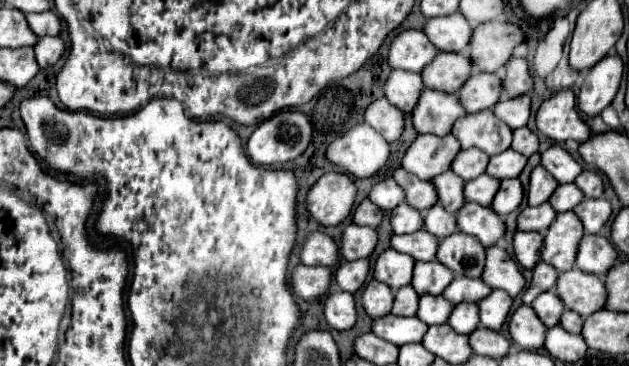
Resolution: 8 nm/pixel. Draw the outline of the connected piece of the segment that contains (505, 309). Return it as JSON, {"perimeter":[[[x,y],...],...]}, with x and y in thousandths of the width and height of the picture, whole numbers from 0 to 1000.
{"perimeter":[[[785,787],[773,814],[760,825],[763,885],[779,902],[795,902],[808,869],[811,836],[814,836],[814,814],[801,792]]]}

